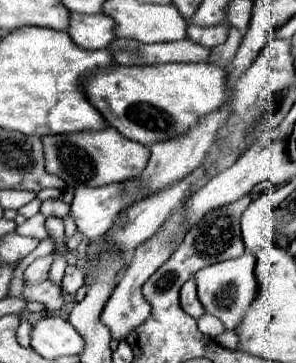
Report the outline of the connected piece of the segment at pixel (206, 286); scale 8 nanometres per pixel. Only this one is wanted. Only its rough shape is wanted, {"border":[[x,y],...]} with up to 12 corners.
{"border":[[252,253],[194,275],[206,313],[238,329],[258,293]]}

